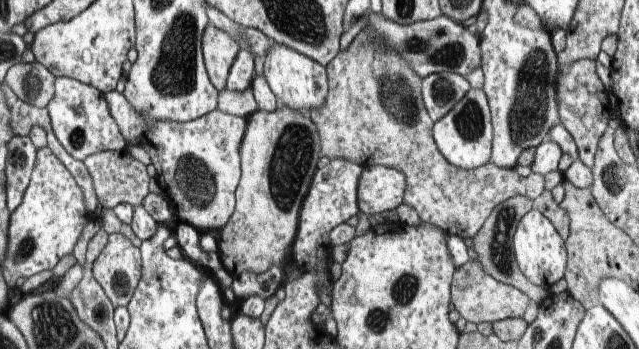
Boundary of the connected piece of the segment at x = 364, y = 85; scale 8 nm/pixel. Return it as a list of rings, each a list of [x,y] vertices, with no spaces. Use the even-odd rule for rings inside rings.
[[[365,27],[347,49],[326,69],[330,71],[330,96],[321,108],[309,112],[329,160],[341,158],[363,166],[381,165],[406,175],[403,204],[413,208],[422,222],[434,224],[449,235],[472,238],[491,213],[514,196],[535,200],[544,191],[544,176],[520,176],[491,162],[475,170],[463,170],[443,158],[434,141],[434,120],[423,100],[423,77],[401,54],[387,48],[373,28]]]

